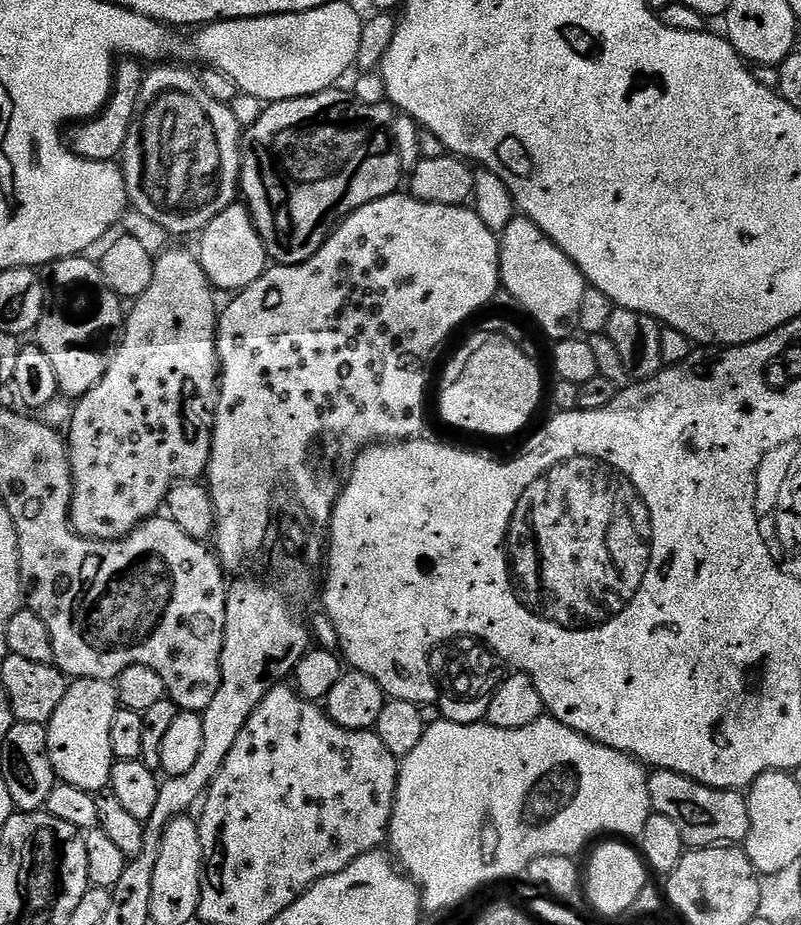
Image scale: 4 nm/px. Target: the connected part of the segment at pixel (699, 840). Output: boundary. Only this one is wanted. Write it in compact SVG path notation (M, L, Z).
M665 768L649 775L648 789L653 812L671 818L678 825L678 831L689 849L740 846L750 834L750 810L743 791L711 788Z

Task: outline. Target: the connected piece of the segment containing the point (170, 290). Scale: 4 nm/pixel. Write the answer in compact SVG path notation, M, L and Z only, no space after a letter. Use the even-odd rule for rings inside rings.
M169 247L167 250L159 253L155 257L156 265L154 266L154 278L150 282L150 286L146 286L146 294L142 294L131 305L130 311L126 316L126 323L122 333L122 339L117 347L116 354L113 356L110 366L106 370L106 374L102 378L102 382L98 382L98 386L94 386L94 390L90 390L85 396L79 397L75 401L72 409L72 423L66 429L66 443L68 446L68 466L72 470L72 506L68 510L68 518L72 522L73 532L77 532L79 536L84 536L88 540L121 540L123 536L129 536L138 525L146 520L151 520L157 515L159 508L165 507L168 493L177 487L181 482L196 482L201 479L208 471L208 459L210 458L210 450L212 449L212 414L214 405L218 395L218 377L220 374L220 359L216 353L216 325L218 323L218 304L216 308L216 300L212 283L206 278L206 274L200 265L200 257L195 251L187 252L184 248Z

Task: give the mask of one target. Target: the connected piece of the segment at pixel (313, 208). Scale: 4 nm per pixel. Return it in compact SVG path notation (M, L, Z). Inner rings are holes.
M329 90L327 92L320 92L317 96L303 96L302 98L290 98L289 100L278 100L269 103L264 109L262 118L258 118L258 122L254 122L254 126L243 129L240 141L239 195L250 210L254 226L258 230L258 234L268 251L269 261L276 264L301 264L310 258L314 258L314 254L318 254L318 250L331 236L332 229L337 224L341 224L347 216L354 214L354 210L366 206L378 198L386 198L393 195L399 189L396 188L399 184L401 187L402 176L400 180L400 175L402 175L402 169L400 159L396 153L396 146L392 143L393 105L385 102L378 106L366 106L362 102L358 102L355 95L348 93L347 96L344 92L336 91L340 90Z

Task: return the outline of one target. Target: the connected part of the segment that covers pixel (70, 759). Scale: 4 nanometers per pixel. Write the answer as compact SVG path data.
M73 679L66 690L66 698L62 698L58 710L54 710L54 718L46 725L48 729L48 749L50 762L56 771L57 781L78 786L78 790L86 790L93 794L103 792L109 787L112 779L114 757L110 746L110 726L114 723L114 714L118 707L116 685L107 680Z

